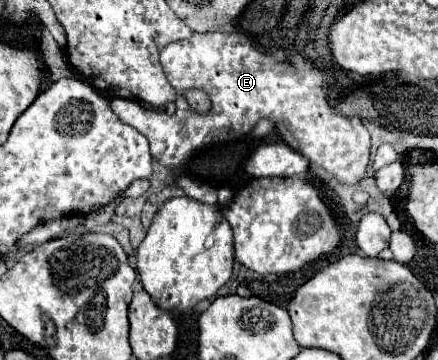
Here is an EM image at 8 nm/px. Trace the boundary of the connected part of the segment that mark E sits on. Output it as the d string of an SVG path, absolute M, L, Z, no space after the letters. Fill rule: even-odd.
M216 31L216 33L194 33L190 39L182 39L166 45L160 51L160 65L164 69L168 83L178 93L174 101L176 103L174 115L168 115L166 111L160 111L160 109L146 109L138 101L128 101L128 99L112 99L112 111L118 115L120 121L132 125L148 139L150 153L162 167L176 171L184 167L196 155L196 151L214 143L226 143L226 141L236 141L240 137L246 137L260 119L270 119L276 125L280 137L294 151L302 153L310 163L326 169L340 183L358 187L360 181L366 177L366 169L370 161L368 129L364 127L360 117L344 117L334 107L330 107L324 95L324 71L302 53L296 53L292 61L288 59L278 61L272 53L260 51L254 45L254 41L244 33ZM190 89L200 89L210 97L210 103L212 103L210 111L202 115L190 107L188 99L184 97L184 93Z

